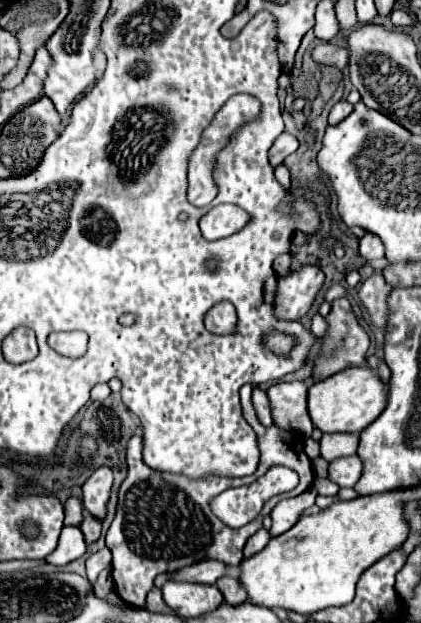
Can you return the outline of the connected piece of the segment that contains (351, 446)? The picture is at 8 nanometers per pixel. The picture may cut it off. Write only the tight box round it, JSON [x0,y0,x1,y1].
[320,433,360,461]

